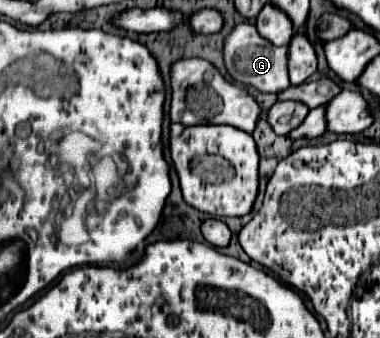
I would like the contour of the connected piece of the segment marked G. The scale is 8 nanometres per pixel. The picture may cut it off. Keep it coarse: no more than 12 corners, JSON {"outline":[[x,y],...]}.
{"outline":[[242,22],[224,44],[234,82],[282,92],[288,46],[274,48]]}

